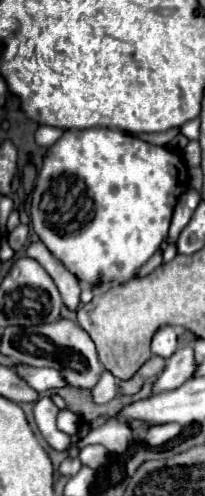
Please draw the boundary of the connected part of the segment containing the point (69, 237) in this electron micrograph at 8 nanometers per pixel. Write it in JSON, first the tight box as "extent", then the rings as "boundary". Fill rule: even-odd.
{"extent":[30,127,188,289],"boundary":[[[108,127],[84,131],[70,129],[64,131],[44,155],[44,163],[32,191],[30,219],[36,235],[48,251],[82,283],[86,281],[92,289],[108,283],[126,283],[134,277],[134,271],[160,249],[168,235],[176,199],[186,191],[186,187],[188,167],[182,157],[168,147],[152,145]]]}

